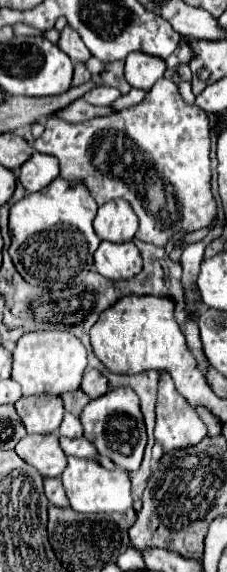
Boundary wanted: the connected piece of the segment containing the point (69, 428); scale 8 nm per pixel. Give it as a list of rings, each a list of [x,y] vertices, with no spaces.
[[[64,415],[64,421],[62,421],[62,425],[60,425],[60,429],[58,429],[58,433],[60,435],[64,435],[64,437],[68,437],[68,439],[76,439],[76,437],[82,437],[82,425],[80,425],[80,421],[78,421],[78,417],[74,417],[74,415]]]

